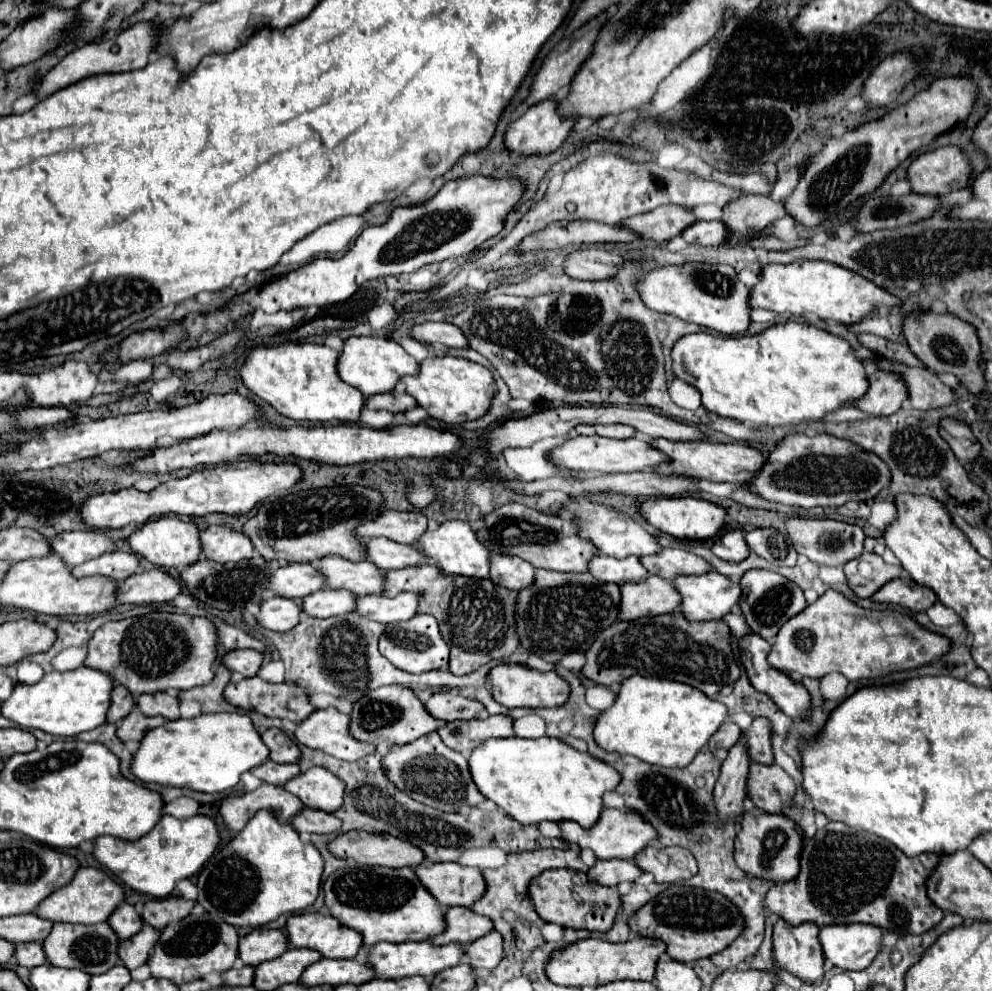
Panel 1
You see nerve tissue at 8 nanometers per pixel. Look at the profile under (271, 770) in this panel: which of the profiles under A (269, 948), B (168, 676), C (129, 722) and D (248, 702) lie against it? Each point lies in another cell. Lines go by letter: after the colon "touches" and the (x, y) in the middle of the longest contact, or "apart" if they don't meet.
A: apart
B: apart
C: apart
D: apart

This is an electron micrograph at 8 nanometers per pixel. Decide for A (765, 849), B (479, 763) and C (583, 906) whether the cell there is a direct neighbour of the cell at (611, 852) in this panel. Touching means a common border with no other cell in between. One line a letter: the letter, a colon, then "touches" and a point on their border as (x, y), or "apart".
A: apart
B: touches (580, 824)
C: apart

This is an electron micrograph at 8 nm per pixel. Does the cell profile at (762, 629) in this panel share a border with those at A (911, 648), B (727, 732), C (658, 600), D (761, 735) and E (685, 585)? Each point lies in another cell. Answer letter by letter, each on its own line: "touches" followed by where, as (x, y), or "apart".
A: touches (787, 620)
B: apart
C: apart
D: apart
E: touches (741, 592)

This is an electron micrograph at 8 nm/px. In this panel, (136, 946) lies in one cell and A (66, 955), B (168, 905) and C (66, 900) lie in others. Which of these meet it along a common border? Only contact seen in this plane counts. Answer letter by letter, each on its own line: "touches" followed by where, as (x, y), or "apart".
A: touches (117, 952)
B: touches (152, 926)
C: apart

